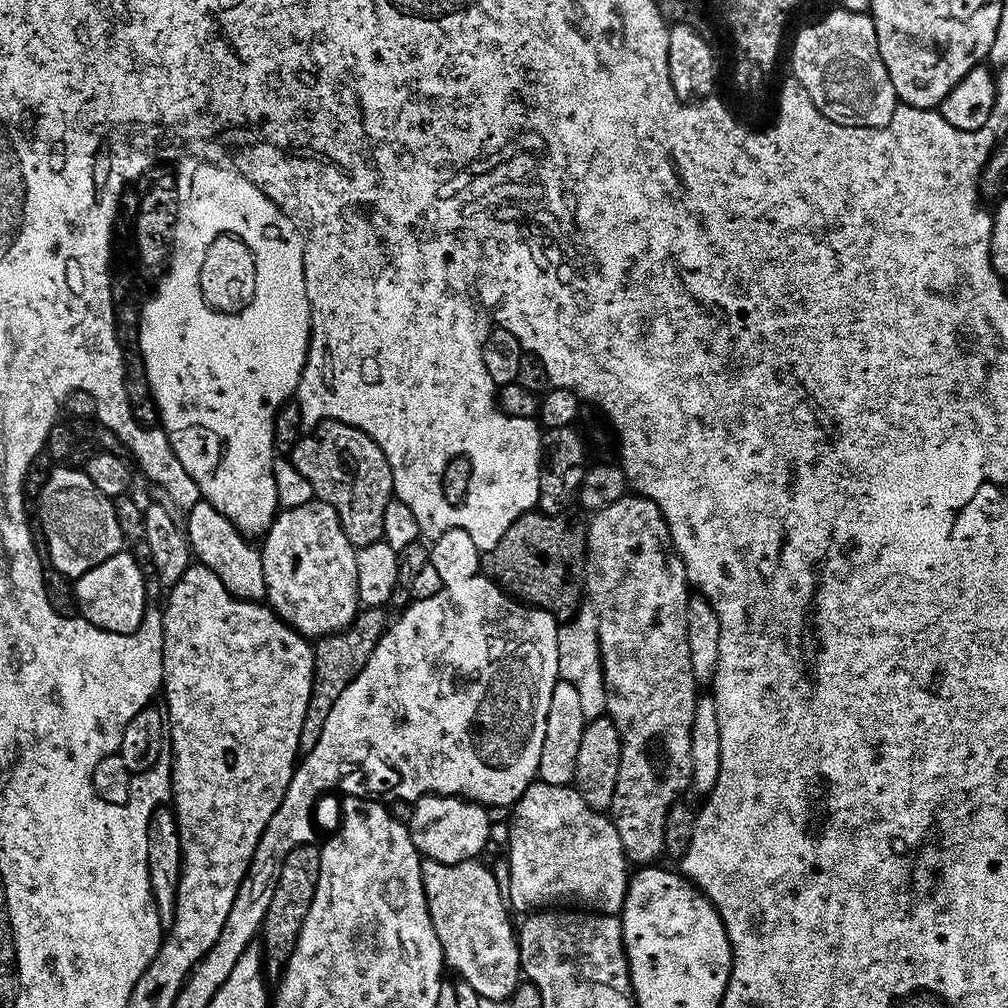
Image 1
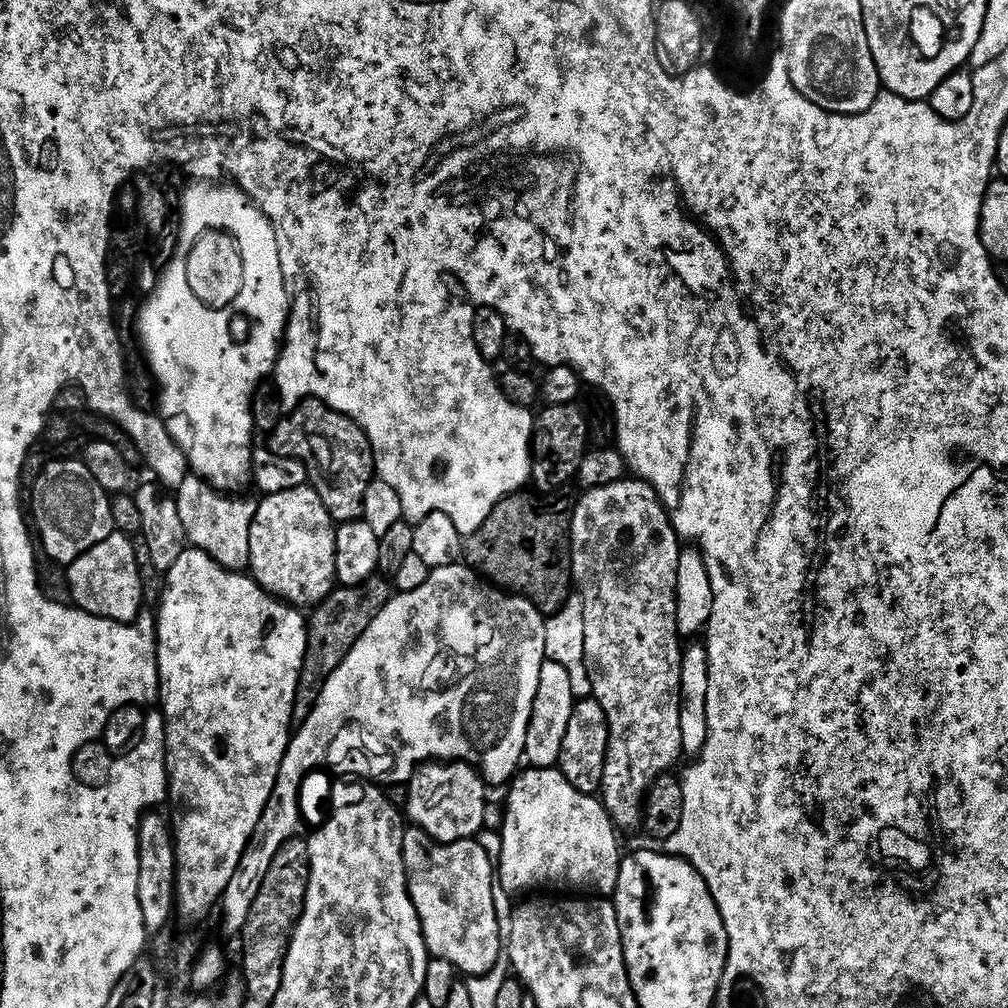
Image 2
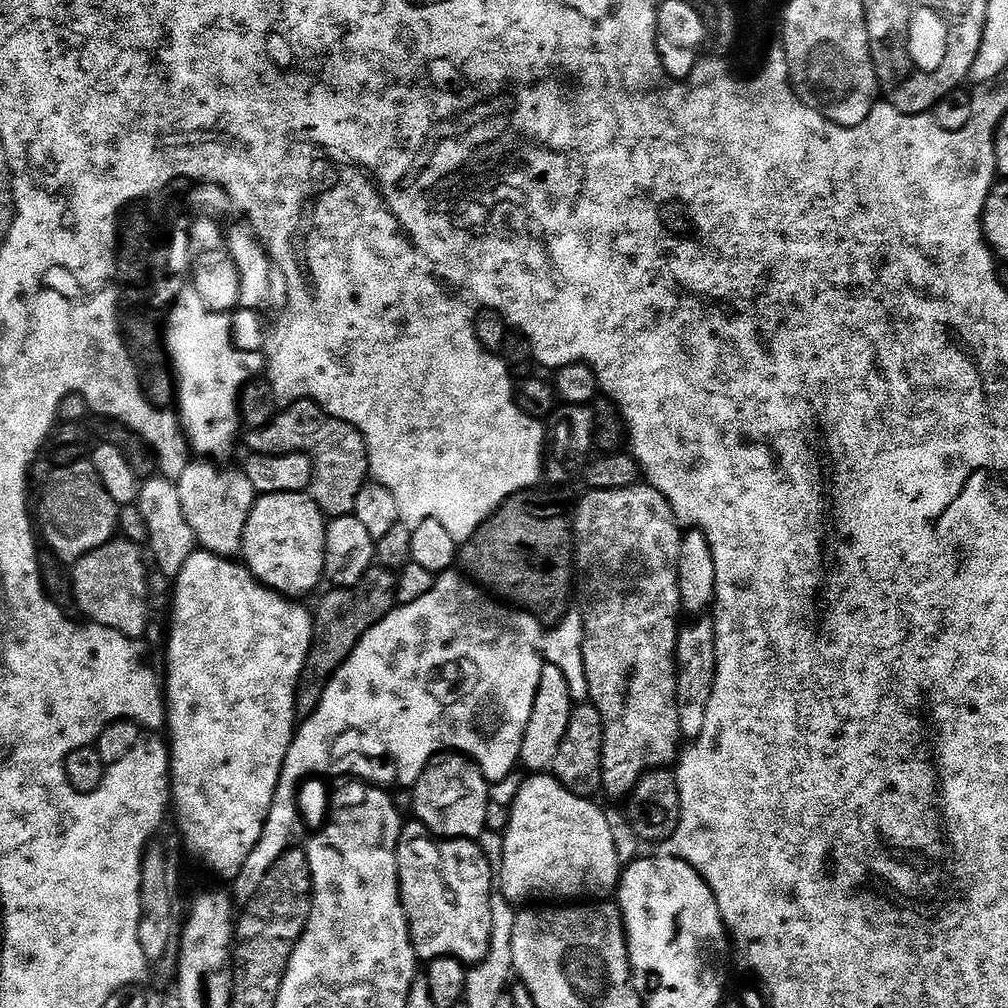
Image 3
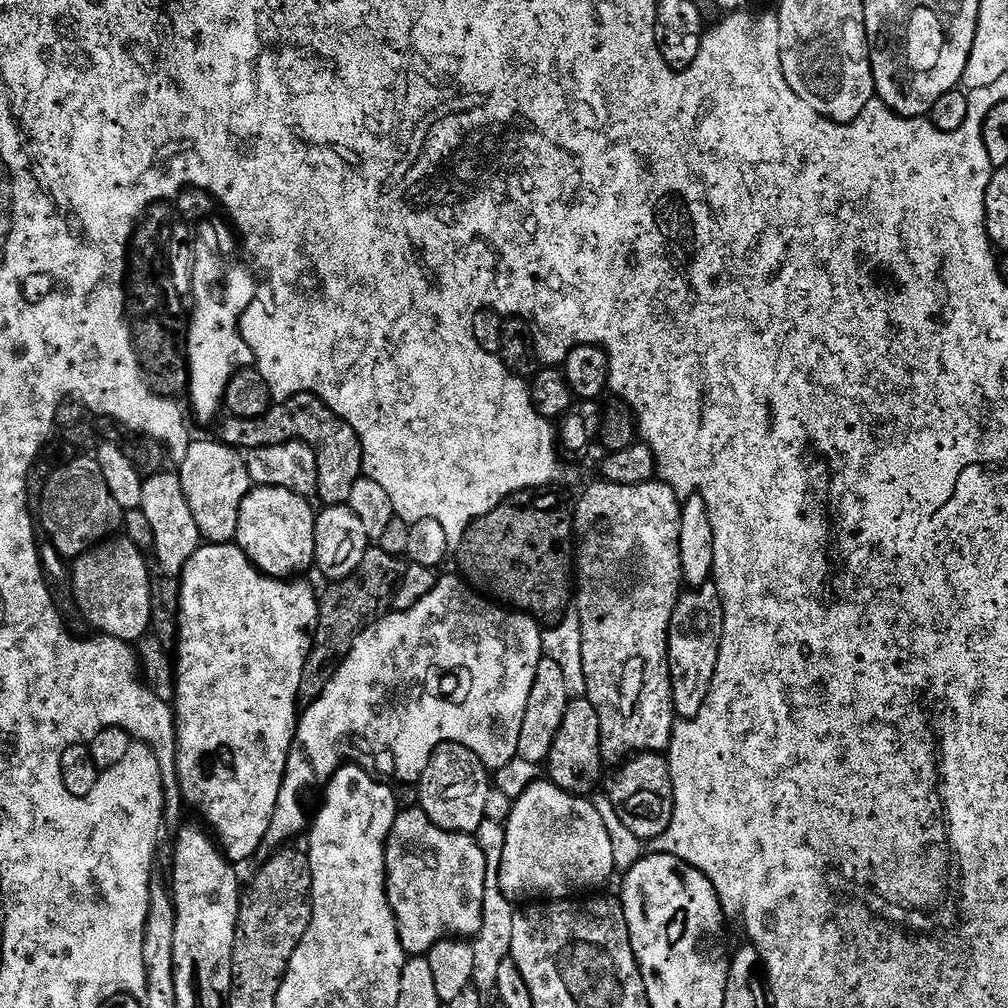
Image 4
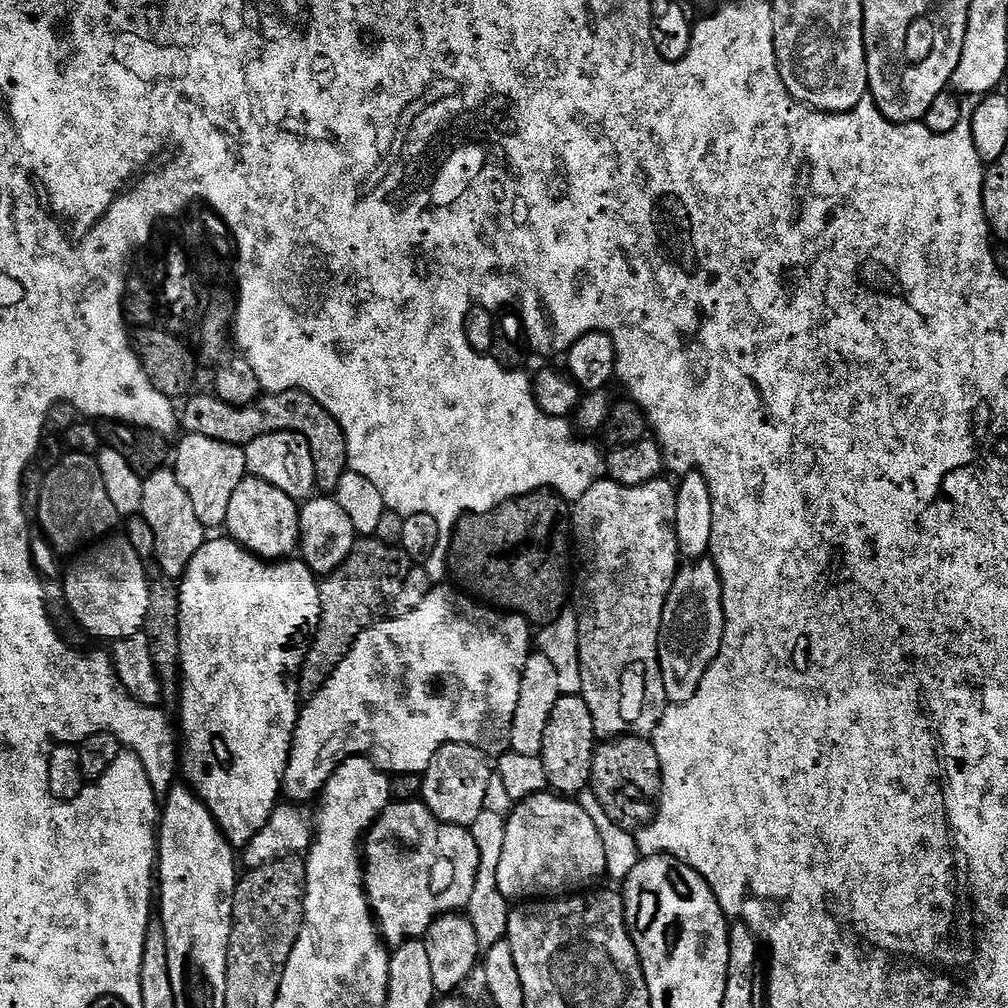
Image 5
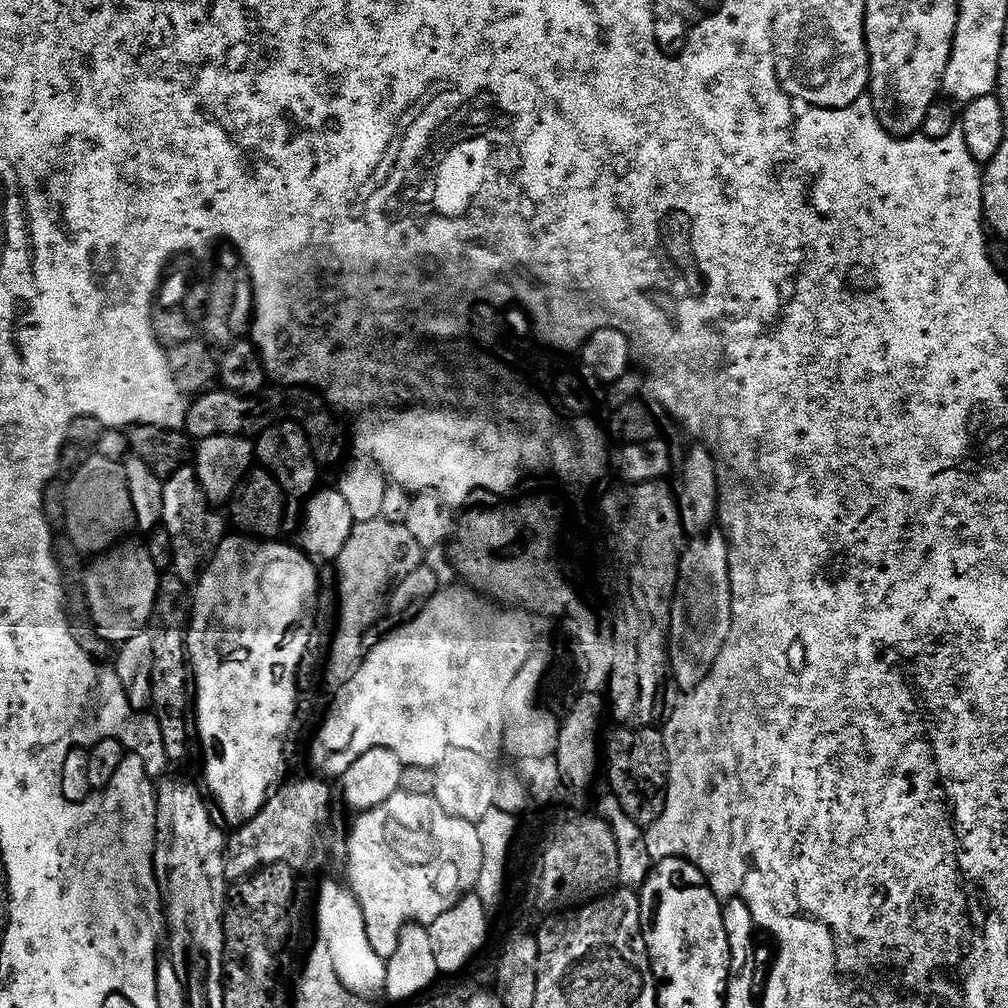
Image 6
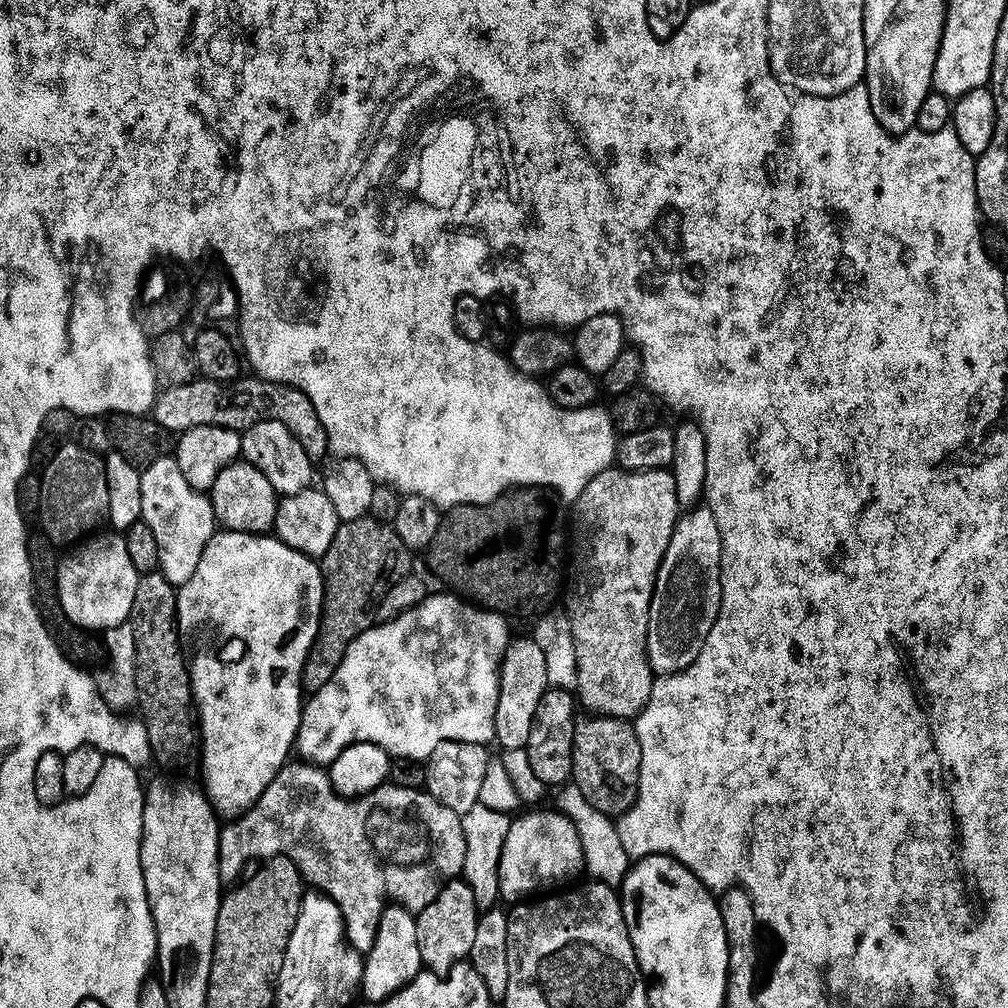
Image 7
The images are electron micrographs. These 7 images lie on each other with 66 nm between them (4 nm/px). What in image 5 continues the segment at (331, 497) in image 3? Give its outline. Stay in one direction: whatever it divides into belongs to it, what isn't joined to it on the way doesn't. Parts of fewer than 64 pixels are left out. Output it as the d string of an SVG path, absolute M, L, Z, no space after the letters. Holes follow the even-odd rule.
M305 392L264 394L256 403L244 408L244 432L240 432L240 440L247 440L250 443L256 438L262 438L275 432L297 432L308 439L310 450L314 454L319 487L325 493L335 493L345 472L349 471L346 434L342 426L338 426L336 419Z

